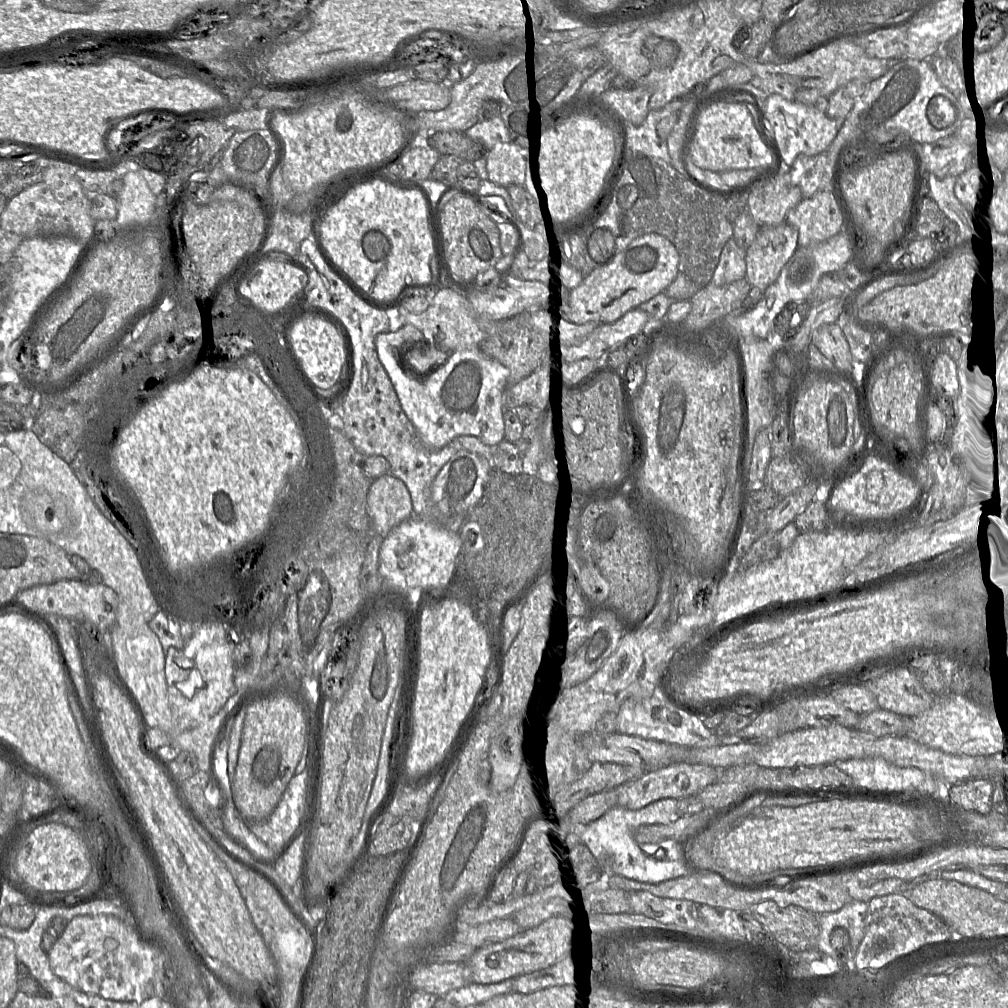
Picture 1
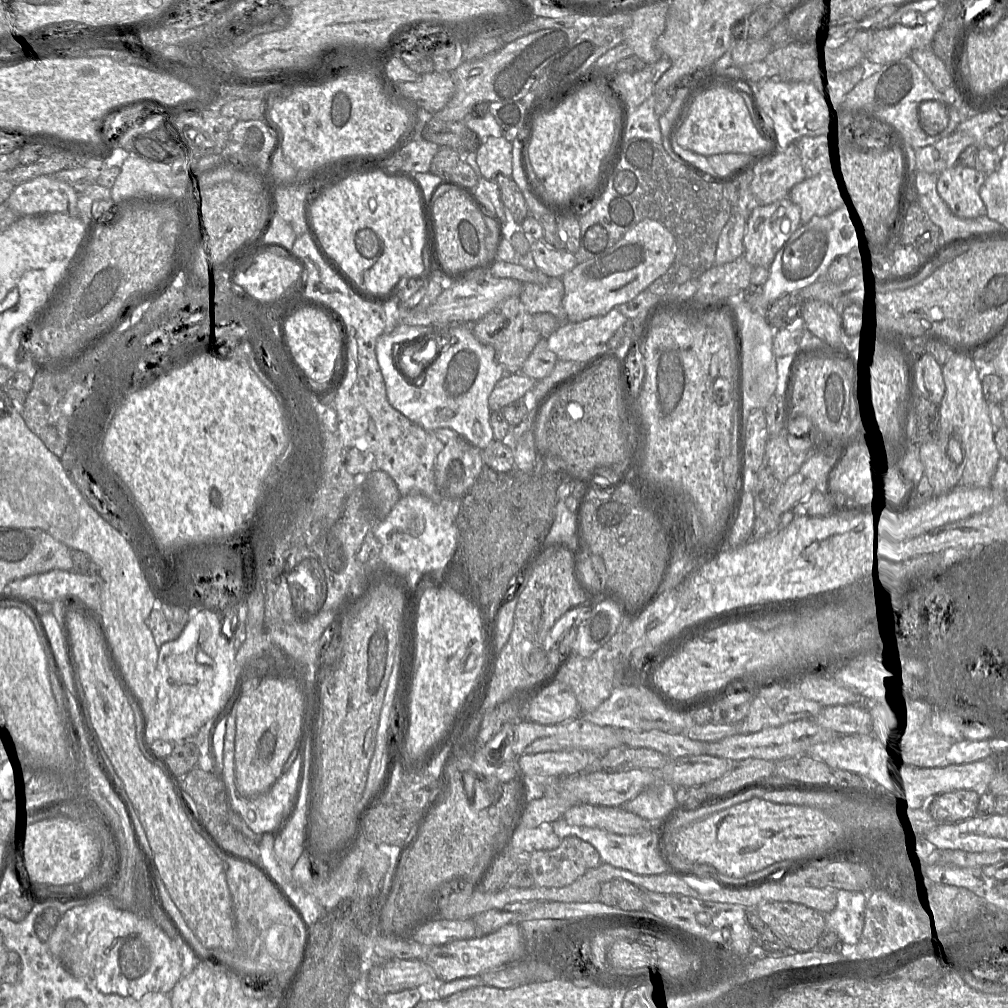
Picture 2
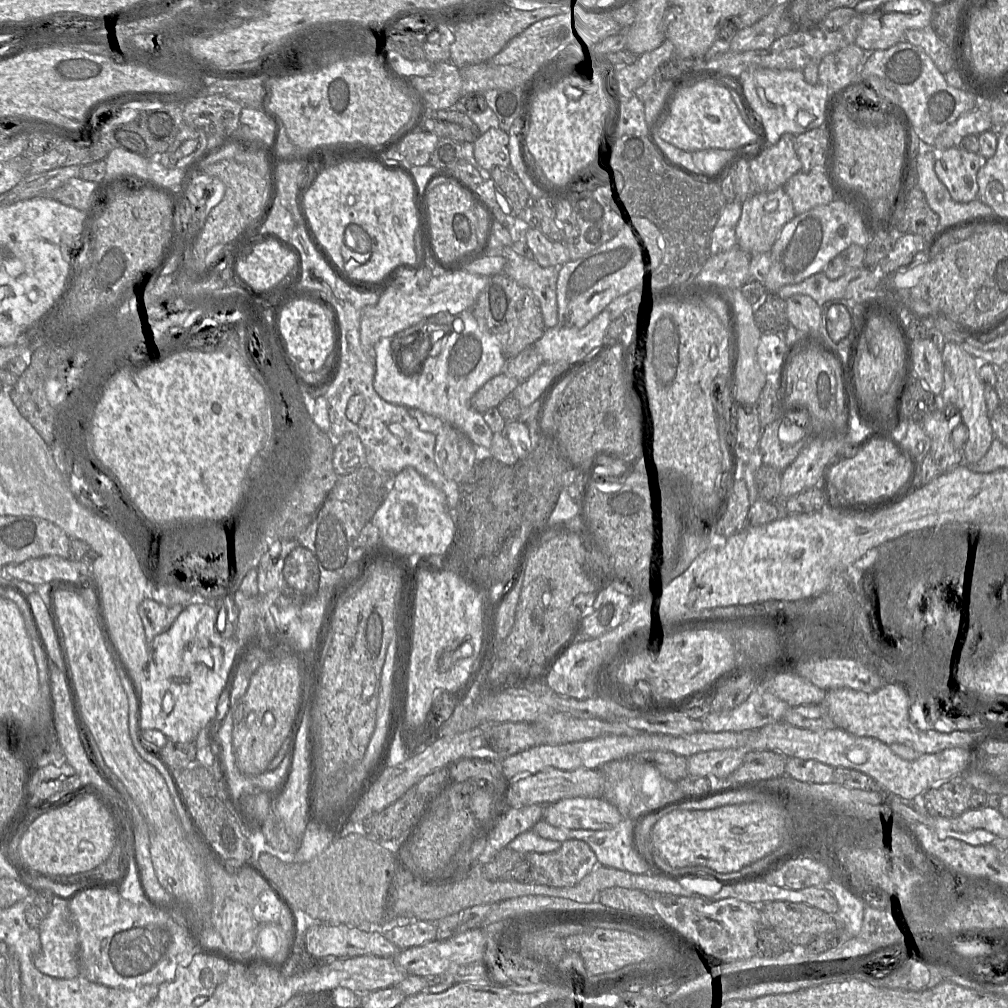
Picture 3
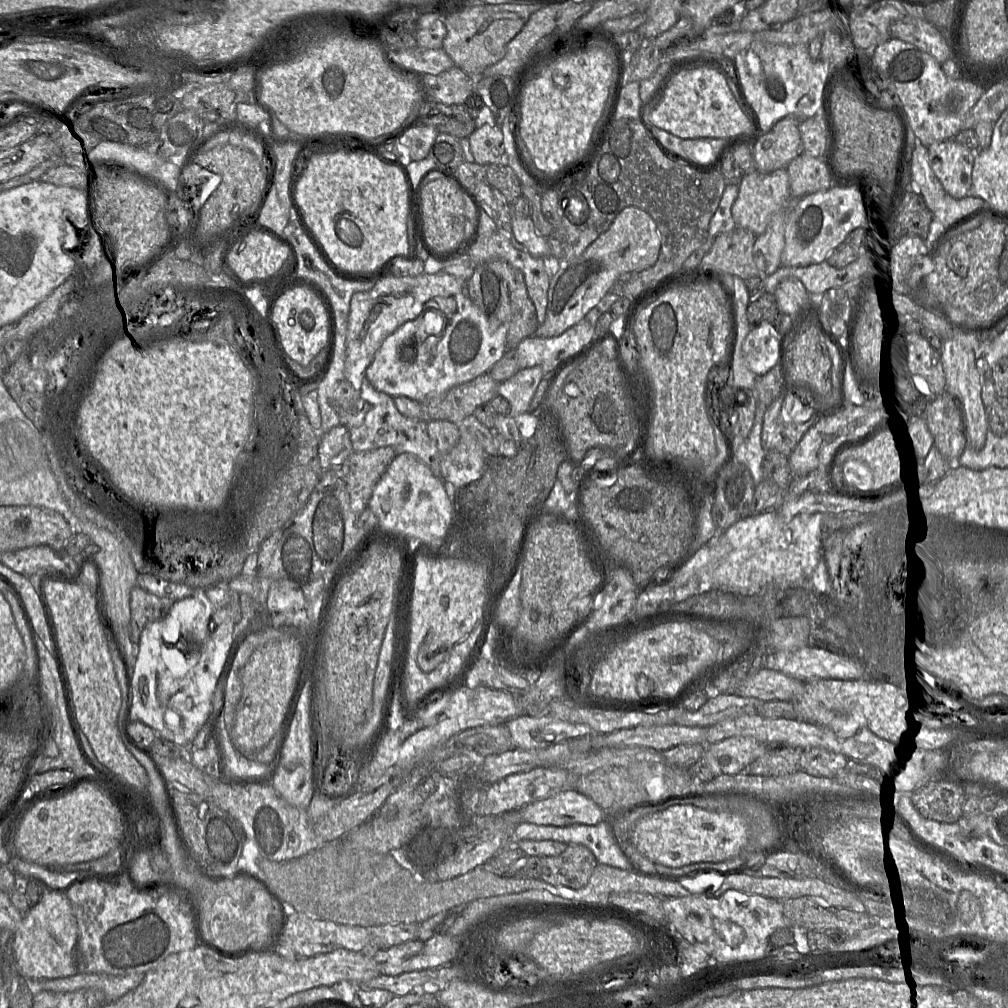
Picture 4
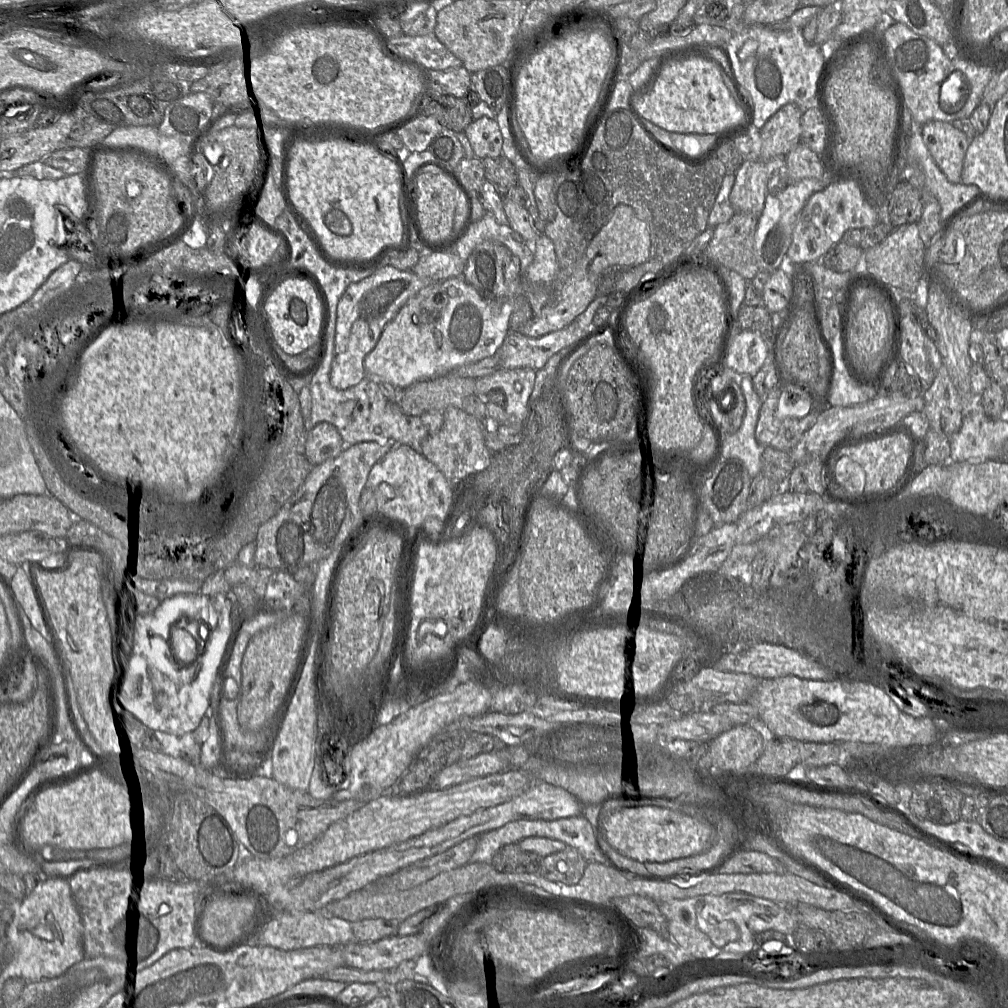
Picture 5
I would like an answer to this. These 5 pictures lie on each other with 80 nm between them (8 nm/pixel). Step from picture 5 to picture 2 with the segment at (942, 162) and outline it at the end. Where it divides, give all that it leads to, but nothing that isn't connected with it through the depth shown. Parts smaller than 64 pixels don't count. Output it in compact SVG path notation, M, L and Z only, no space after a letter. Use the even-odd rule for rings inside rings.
M957 164L938 175L937 190L956 216L977 218L987 215L980 197L985 179L986 175L976 168Z

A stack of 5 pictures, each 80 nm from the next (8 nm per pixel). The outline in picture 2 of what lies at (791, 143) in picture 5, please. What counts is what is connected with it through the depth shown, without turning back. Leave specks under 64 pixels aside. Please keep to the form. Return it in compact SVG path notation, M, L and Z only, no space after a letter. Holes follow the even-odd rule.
M795 144L753 170L751 189L759 204L771 204L789 197L791 189L806 178Z

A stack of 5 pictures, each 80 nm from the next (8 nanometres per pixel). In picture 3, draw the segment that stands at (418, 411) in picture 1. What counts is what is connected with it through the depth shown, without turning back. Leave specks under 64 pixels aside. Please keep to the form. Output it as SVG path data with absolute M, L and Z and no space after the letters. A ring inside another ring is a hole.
M465 310L457 316L438 313L392 337L382 338L375 345L374 389L389 403L417 408L439 417L461 430L475 446L489 450L494 433L482 413L471 406L470 400L489 379L504 371L507 361L500 338L482 329L472 310ZM438 339L440 343L435 347L439 348L439 353L425 355L428 341L436 343ZM404 346L415 349L410 358L402 357Z

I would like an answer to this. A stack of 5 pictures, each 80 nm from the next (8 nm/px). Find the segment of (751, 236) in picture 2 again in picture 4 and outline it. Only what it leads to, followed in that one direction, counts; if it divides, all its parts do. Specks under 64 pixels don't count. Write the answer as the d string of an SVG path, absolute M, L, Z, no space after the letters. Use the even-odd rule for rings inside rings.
M786 169L770 173L759 171L744 174L738 184L738 196L732 206L732 216L737 227L759 236L765 232L772 216L784 210L791 200L789 177Z

